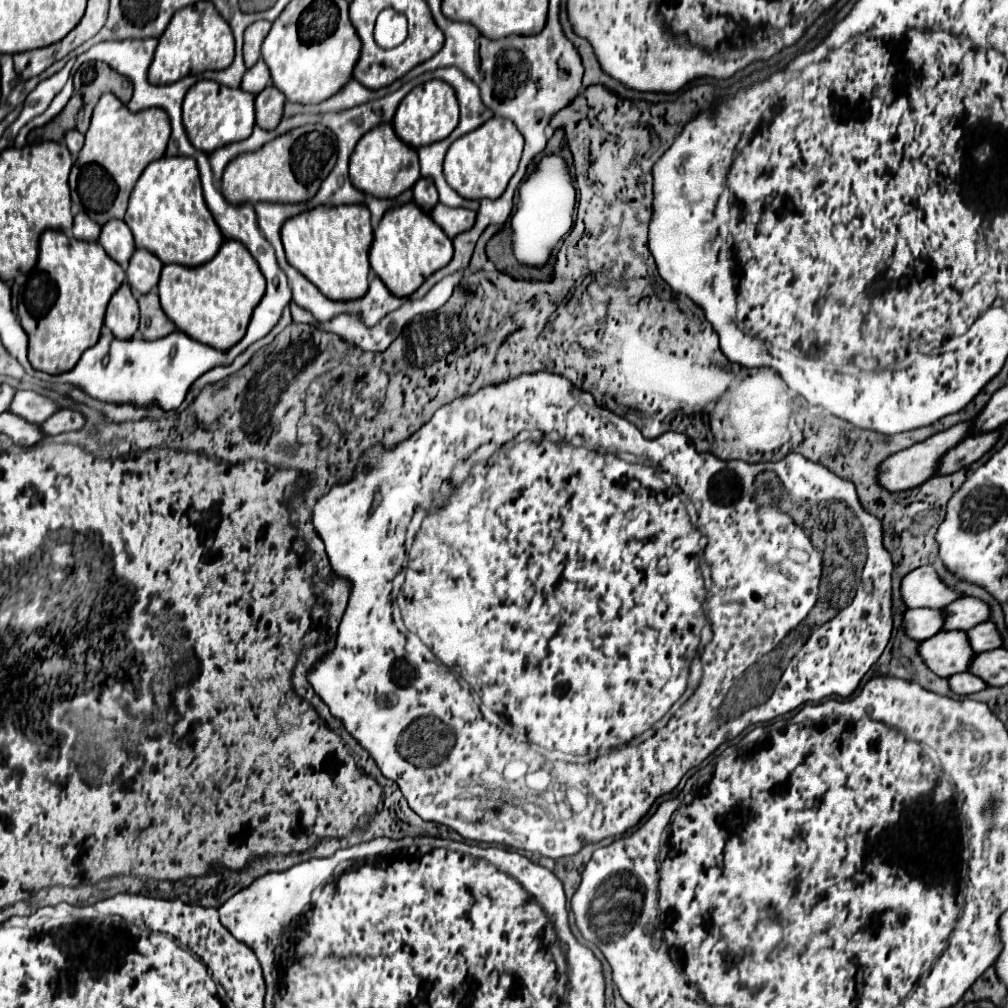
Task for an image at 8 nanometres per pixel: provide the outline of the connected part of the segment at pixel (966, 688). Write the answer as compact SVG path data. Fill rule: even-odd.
M964 672L960 676L952 676L952 678L948 678L948 682L956 694L964 694L964 696L988 688L988 684L984 684L984 680L980 680L980 676L974 676L970 672Z

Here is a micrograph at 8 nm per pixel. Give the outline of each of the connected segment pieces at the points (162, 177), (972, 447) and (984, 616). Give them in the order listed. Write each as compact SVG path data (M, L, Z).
M164 156L148 164L134 186L124 222L134 234L136 248L154 252L164 264L200 266L214 258L224 240L204 202L198 164L186 156Z
M1000 430L980 432L978 436L974 434L974 436L966 438L962 444L952 448L952 452L948 452L948 456L944 456L938 474L952 474L956 470L968 468L970 464L980 460L982 454L990 452L994 448L994 444L998 442L998 438L1000 438Z
M970 596L960 598L956 604L950 604L942 612L946 614L944 628L962 630L962 632L968 632L974 626L978 626L982 622L988 622L990 616L992 616L992 610L984 600L970 598Z

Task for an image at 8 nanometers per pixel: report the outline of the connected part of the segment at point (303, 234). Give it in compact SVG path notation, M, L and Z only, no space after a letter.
M364 204L316 206L282 224L282 244L288 262L332 300L354 300L368 290L368 250L372 244L370 210Z

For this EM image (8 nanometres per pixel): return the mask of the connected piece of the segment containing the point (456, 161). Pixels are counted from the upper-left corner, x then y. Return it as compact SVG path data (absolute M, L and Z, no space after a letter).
M492 116L486 124L464 134L448 148L446 160L444 160L446 180L464 198L494 200L506 190L508 180L514 176L522 156L522 146L524 146L524 138L520 136L512 120Z

